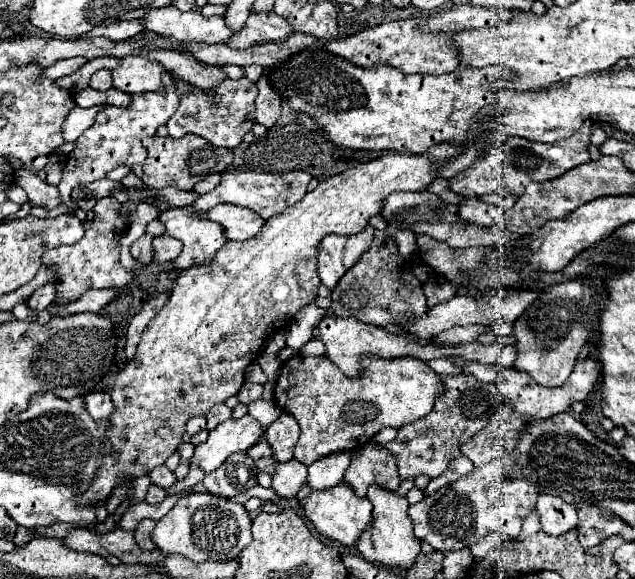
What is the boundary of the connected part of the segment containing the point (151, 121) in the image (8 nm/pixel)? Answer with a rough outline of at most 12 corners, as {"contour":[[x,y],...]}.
{"contour":[[177,87],[107,105],[67,155],[59,193],[147,159],[143,137],[179,107]]}

